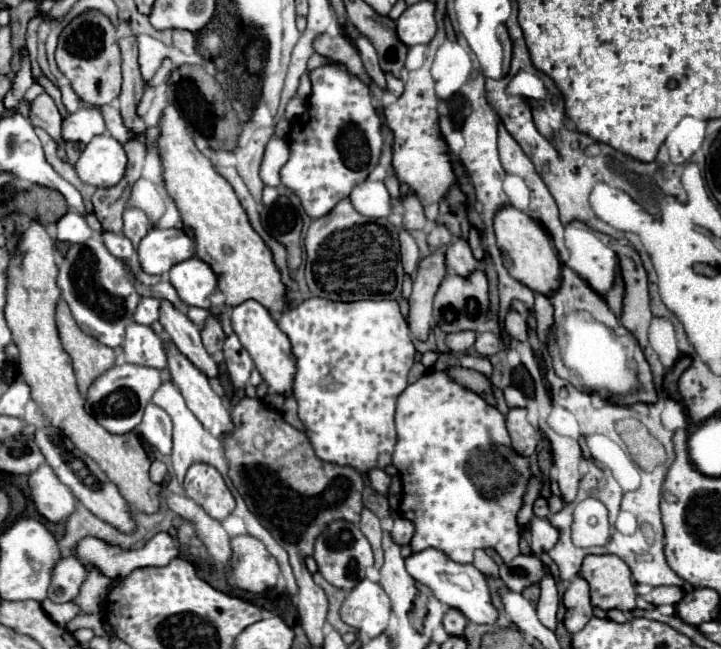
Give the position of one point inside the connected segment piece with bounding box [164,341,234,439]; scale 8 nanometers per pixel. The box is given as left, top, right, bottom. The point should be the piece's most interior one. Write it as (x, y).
(193, 384)

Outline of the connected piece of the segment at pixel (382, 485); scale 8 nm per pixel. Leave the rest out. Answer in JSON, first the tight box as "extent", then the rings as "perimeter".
{"extent":[368,469,390,495],"perimeter":[[[370,469],[370,471],[368,471],[368,477],[370,477],[370,485],[372,485],[378,493],[382,493],[382,495],[388,493],[390,477],[388,477],[382,469]]]}

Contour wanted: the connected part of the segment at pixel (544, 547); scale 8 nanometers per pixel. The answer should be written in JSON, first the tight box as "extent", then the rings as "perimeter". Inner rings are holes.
{"extent":[530,517,558,555],"perimeter":[[[532,517],[530,537],[532,537],[532,553],[534,555],[546,553],[558,543],[558,531],[546,519],[540,519],[540,517]]]}

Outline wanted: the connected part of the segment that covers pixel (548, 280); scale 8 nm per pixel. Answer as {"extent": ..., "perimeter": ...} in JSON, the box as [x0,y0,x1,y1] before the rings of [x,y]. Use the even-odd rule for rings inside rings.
{"extent":[494,205,560,295],"perimeter":[[[504,205],[504,209],[500,209],[500,213],[496,213],[494,217],[494,235],[496,235],[496,245],[504,259],[504,267],[516,281],[542,295],[558,289],[560,259],[546,231],[532,217],[528,217],[524,211],[512,205]]]}

